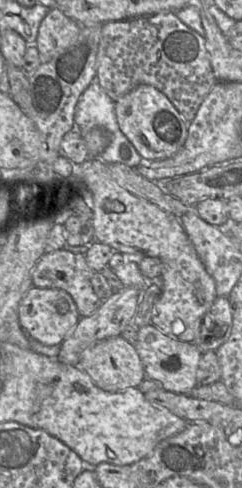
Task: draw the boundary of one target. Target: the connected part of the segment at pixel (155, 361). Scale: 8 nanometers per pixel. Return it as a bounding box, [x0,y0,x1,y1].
[134,325,203,394]

